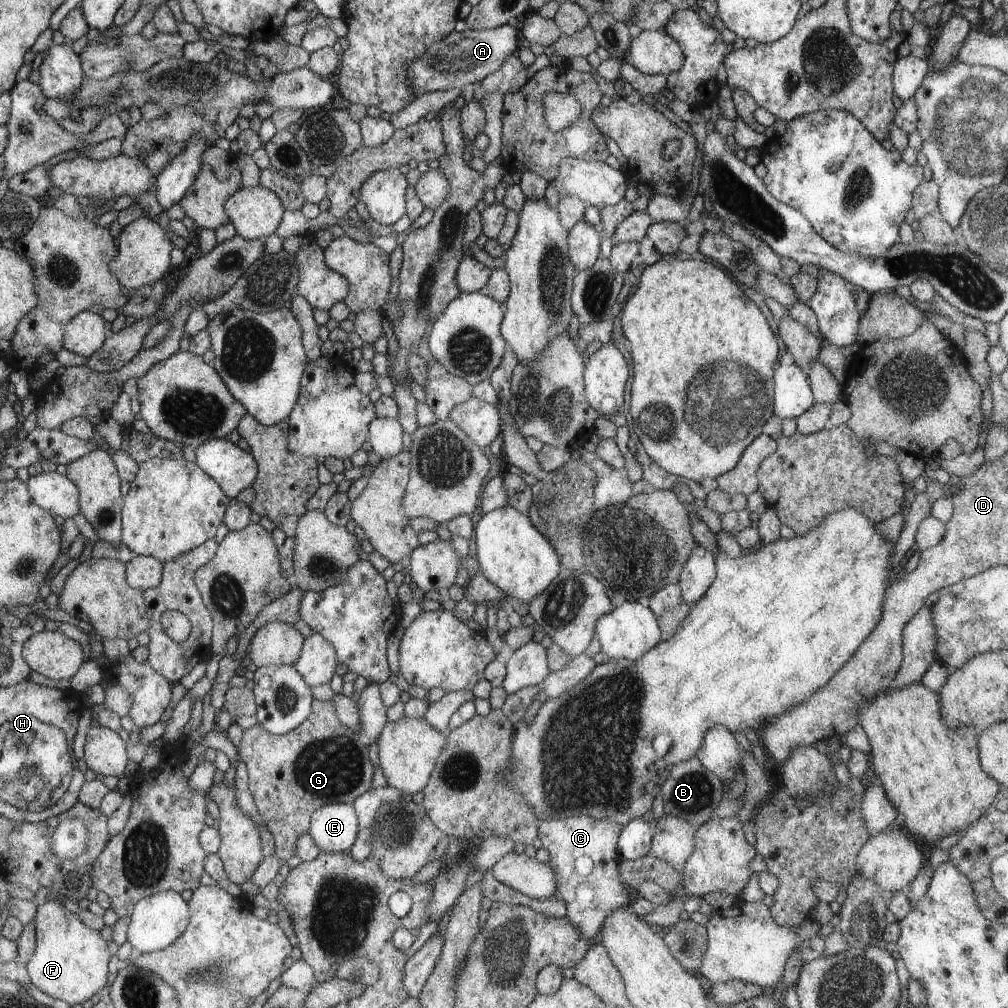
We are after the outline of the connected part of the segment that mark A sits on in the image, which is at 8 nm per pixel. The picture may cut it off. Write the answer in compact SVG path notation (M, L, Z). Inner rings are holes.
M509 24L493 29L467 28L461 32L451 32L444 39L431 44L428 52L419 59L411 61L405 73L409 76L409 81L414 83L416 88L421 88L422 92L464 88L499 71L518 48L516 42L518 42L518 30Z

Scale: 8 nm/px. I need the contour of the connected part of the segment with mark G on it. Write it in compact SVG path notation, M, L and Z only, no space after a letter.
M314 699L310 716L286 734L268 732L260 723L244 730L239 752L247 766L249 790L260 816L274 837L275 855L282 862L297 854L298 840L309 834L311 816L316 810L328 803L353 803L366 790L372 788L374 766L368 760L368 748L358 746L356 740L356 732L340 722L332 699Z

